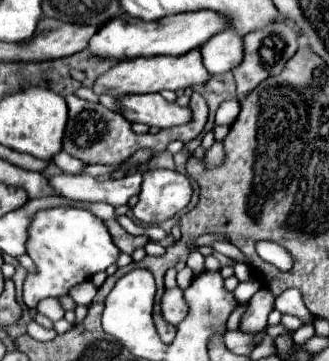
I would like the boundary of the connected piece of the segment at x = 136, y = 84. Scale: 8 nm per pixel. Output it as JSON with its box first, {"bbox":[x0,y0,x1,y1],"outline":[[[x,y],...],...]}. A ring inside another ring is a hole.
{"bbox":[93,49,209,99],"outline":[[[199,49],[189,51],[181,57],[169,57],[169,55],[157,55],[151,59],[137,57],[133,61],[121,61],[115,67],[111,67],[107,73],[103,73],[95,83],[93,83],[93,93],[95,95],[113,95],[117,99],[127,97],[127,95],[141,95],[141,93],[159,93],[163,89],[177,91],[177,89],[187,89],[197,83],[205,83],[209,79],[209,71],[203,67]]]}

